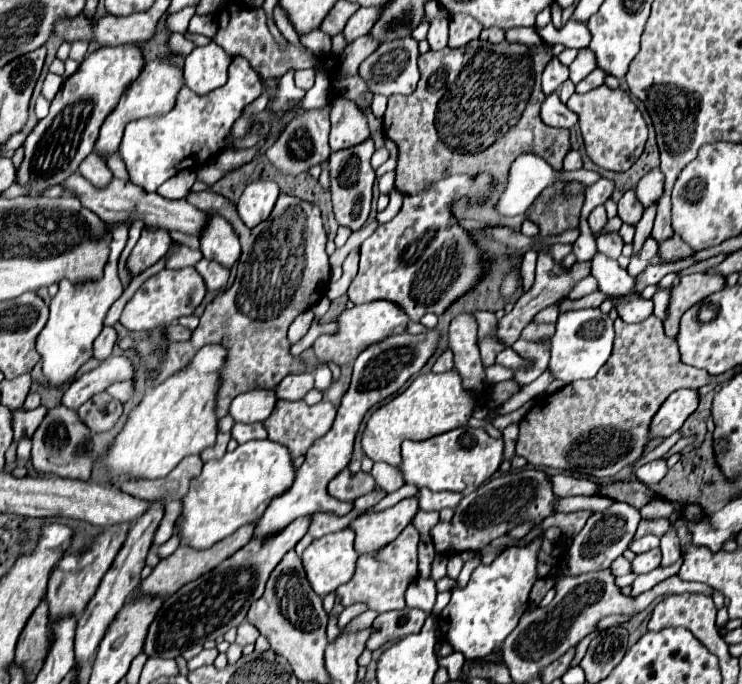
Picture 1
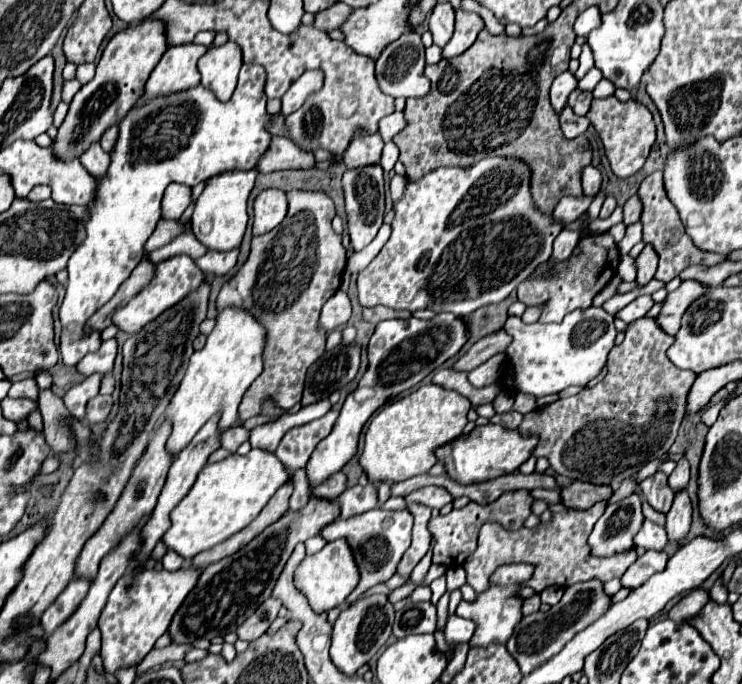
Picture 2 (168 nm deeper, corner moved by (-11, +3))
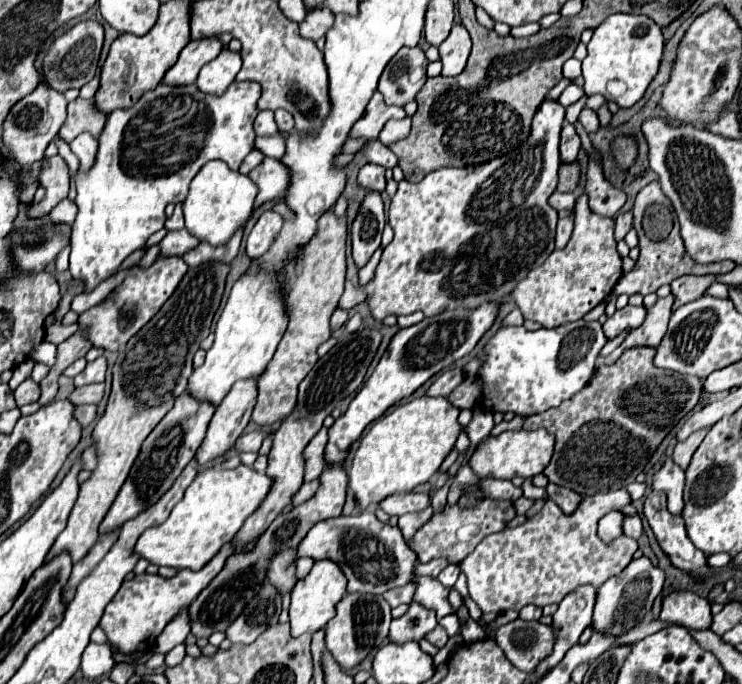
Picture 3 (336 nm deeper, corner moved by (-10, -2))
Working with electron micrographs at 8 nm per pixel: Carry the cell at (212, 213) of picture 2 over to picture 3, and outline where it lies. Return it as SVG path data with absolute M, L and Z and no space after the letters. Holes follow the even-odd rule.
M222 160L206 162L206 166L200 168L200 172L194 176L190 192L182 202L186 230L192 232L198 240L210 242L212 246L228 242L230 236L250 218L256 194L258 186L248 176L230 170Z

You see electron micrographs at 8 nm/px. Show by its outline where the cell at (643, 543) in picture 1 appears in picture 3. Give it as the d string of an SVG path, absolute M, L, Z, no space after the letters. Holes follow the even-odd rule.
M636 514L636 516L626 516L626 520L624 520L624 524L622 524L622 530L624 530L624 534L626 536L630 536L630 538L638 538L644 530L642 530L642 520L640 520L640 516Z

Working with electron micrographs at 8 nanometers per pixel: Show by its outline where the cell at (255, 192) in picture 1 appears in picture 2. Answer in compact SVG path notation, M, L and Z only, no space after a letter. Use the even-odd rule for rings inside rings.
M263 189L253 203L253 213L253 235L271 231L287 213L287 195L281 189Z

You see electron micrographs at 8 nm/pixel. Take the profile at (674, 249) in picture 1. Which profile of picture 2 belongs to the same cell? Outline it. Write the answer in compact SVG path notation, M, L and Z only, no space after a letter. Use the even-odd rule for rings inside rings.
M655 171L651 175L647 175L639 187L639 197L643 201L643 215L641 215L641 223L643 223L643 241L651 243L659 255L659 269L655 273L655 279L659 281L671 281L673 277L677 277L685 267L701 263L701 265L715 265L725 261L725 255L715 255L709 251L699 251L693 243L691 237L687 235L681 219L679 219L679 211L675 211L675 205L671 203L671 199L667 197L667 191L663 187L663 171Z

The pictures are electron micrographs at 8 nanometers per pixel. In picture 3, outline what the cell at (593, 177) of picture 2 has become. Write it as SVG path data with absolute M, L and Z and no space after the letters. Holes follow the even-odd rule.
M586 194L576 202L574 232L566 248L554 250L546 262L528 272L528 276L514 288L514 300L524 318L540 322L544 328L556 328L566 322L576 322L592 308L596 308L622 276L622 260L616 250L614 222L602 218L588 208Z

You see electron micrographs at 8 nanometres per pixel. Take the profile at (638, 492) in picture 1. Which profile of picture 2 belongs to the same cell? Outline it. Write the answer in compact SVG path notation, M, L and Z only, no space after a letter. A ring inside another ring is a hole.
M573 481L561 491L563 505L577 511L585 511L599 501L607 501L611 495L613 495L613 489L607 485L593 485L593 483L583 483L583 481Z

